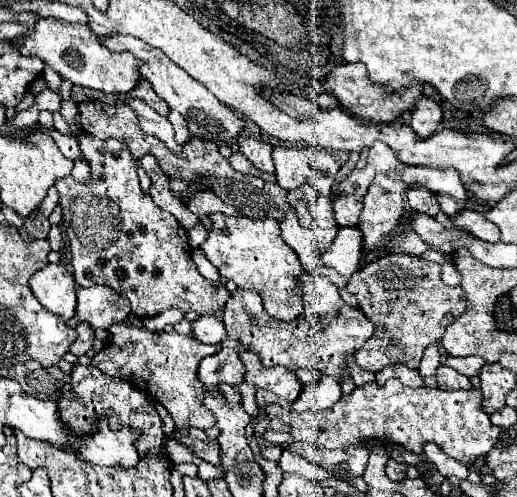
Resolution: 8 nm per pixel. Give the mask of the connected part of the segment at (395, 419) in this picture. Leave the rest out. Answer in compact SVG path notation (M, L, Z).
M388 381L384 387L368 383L356 387L350 395L344 395L332 409L312 411L312 407L292 407L292 403L279 398L266 405L270 419L278 417L290 427L290 435L296 441L314 443L326 449L338 449L356 441L380 439L382 443L396 441L404 449L422 457L422 443L432 441L442 447L450 457L470 463L480 455L486 455L498 441L500 429L492 425L482 411L480 389L442 391L438 387L406 387L400 381Z

